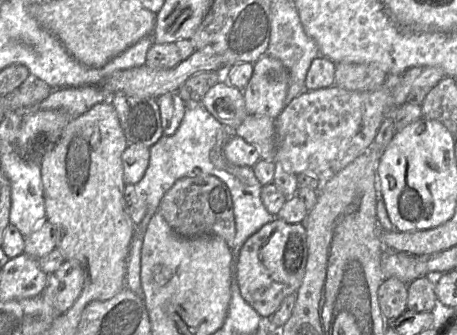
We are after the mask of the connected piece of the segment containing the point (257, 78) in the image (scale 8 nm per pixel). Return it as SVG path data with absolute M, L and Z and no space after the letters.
M268 54L253 66L253 74L242 90L247 112L276 119L285 107L289 72L280 60Z

